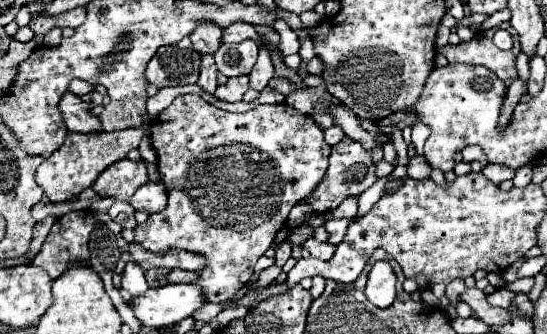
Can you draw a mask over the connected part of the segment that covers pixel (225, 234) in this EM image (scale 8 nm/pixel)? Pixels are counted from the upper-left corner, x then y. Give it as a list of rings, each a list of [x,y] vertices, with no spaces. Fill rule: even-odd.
[[[180,95],[152,119],[150,141],[158,155],[158,171],[166,185],[168,203],[164,211],[150,215],[134,229],[134,241],[156,255],[164,255],[170,249],[204,255],[206,263],[198,271],[196,285],[210,303],[228,301],[248,283],[254,263],[268,251],[272,237],[284,227],[294,203],[306,197],[318,185],[318,179],[324,177],[332,149],[326,145],[322,129],[314,119],[286,103],[258,105],[246,113],[228,113],[210,105],[200,95]]]

